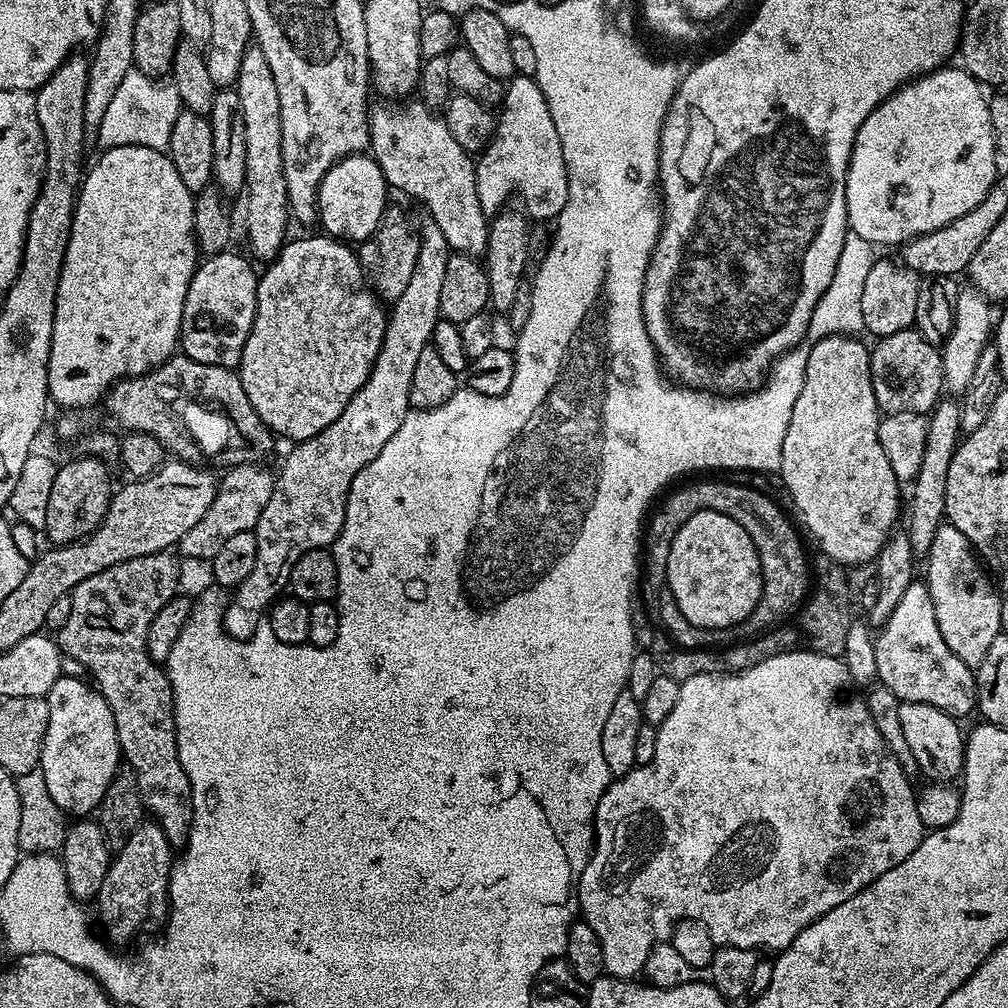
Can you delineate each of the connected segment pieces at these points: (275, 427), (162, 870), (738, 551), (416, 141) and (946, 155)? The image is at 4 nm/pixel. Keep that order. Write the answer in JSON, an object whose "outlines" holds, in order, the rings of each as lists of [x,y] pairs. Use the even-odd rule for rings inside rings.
{"outlines":[[[[327,234],[319,235],[304,236],[301,240],[289,239],[280,249],[275,260],[265,267],[268,269],[259,273],[256,282],[254,326],[250,326],[250,338],[246,338],[246,346],[242,350],[238,369],[242,390],[246,390],[246,398],[250,398],[250,406],[254,406],[254,410],[258,410],[258,418],[262,418],[262,422],[277,437],[285,436],[286,439],[292,440],[291,442],[309,440],[322,434],[322,430],[326,430],[326,426],[330,426],[330,422],[334,422],[334,418],[338,418],[338,414],[342,414],[342,410],[346,410],[346,402],[350,402],[350,398],[354,398],[354,394],[358,394],[358,390],[362,390],[366,378],[370,378],[370,374],[374,370],[374,362],[378,358],[378,350],[382,350],[382,342],[388,326],[385,305],[380,297],[368,287],[368,281],[360,265],[359,255],[353,249],[351,252],[348,249],[351,247],[345,241],[335,239]]],[[[155,822],[140,824],[119,845],[98,897],[100,920],[104,923],[103,935],[113,945],[128,944],[143,932],[156,934],[163,929],[168,919],[168,880],[172,877],[173,867],[174,849]]],[[[702,510],[682,522],[678,534],[674,534],[672,545],[668,551],[667,591],[671,592],[678,610],[686,614],[686,622],[699,628],[719,630],[741,624],[758,606],[758,598],[762,594],[762,574],[758,562],[758,550],[754,550],[754,542],[750,542],[750,534],[734,522],[734,518],[726,518],[726,514],[718,514],[718,510]]],[[[380,102],[380,104],[371,109],[368,118],[368,143],[370,145],[370,155],[373,160],[378,162],[378,166],[382,170],[382,174],[386,178],[389,189],[396,190],[401,188],[408,196],[413,196],[414,199],[424,204],[424,208],[429,212],[431,223],[438,226],[438,230],[442,230],[442,234],[446,237],[449,249],[456,254],[467,254],[475,256],[477,258],[483,257],[487,250],[487,238],[488,238],[488,227],[489,217],[485,216],[482,210],[482,202],[478,202],[478,186],[476,185],[476,165],[473,157],[466,150],[462,150],[462,146],[458,146],[458,142],[454,139],[454,134],[450,134],[450,130],[444,125],[443,119],[439,115],[434,114],[433,109],[429,108],[427,104],[423,102],[415,102],[416,104],[408,104],[412,102],[404,102],[399,106],[393,106],[388,102]]],[[[945,66],[936,69],[935,72],[927,72],[924,76],[917,76],[915,80],[909,80],[904,87],[887,96],[870,115],[862,122],[862,126],[856,132],[852,157],[848,159],[848,177],[846,178],[846,210],[848,211],[848,227],[851,232],[858,234],[858,238],[866,238],[873,246],[880,244],[903,245],[905,242],[921,236],[927,232],[938,230],[954,218],[962,218],[966,210],[974,210],[982,198],[990,190],[990,186],[998,175],[998,157],[994,146],[994,130],[990,126],[990,110],[988,109],[989,97],[984,96],[985,89],[980,81],[975,80],[963,67]]]]}

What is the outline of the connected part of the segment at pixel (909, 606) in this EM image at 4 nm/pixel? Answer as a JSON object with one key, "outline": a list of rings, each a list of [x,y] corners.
{"outline":[[[913,582],[906,589],[906,594],[902,594],[902,599],[898,601],[898,607],[894,609],[894,614],[890,614],[890,618],[875,633],[875,650],[874,656],[877,659],[877,677],[879,683],[884,684],[890,690],[894,690],[894,694],[901,702],[909,704],[910,702],[926,702],[926,706],[934,706],[938,710],[942,710],[946,714],[957,718],[968,716],[971,712],[977,711],[976,707],[976,674],[973,669],[966,666],[966,662],[962,662],[962,658],[958,658],[958,654],[954,654],[954,650],[950,650],[950,646],[946,646],[946,638],[942,638],[942,630],[938,630],[938,618],[934,614],[934,598],[930,598],[930,590],[927,583]]]}

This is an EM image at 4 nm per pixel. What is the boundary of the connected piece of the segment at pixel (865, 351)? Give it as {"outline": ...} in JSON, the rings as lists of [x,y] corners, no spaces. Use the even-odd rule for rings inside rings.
{"outline":[[[855,335],[827,336],[812,345],[806,358],[802,391],[798,393],[798,402],[794,402],[790,426],[782,442],[779,479],[784,479],[792,504],[804,519],[809,534],[820,543],[819,551],[845,566],[871,565],[897,527],[896,519],[902,516],[902,484],[896,479],[890,458],[886,458],[886,450],[882,450],[878,438],[882,413],[874,398],[871,365],[869,345]]]}

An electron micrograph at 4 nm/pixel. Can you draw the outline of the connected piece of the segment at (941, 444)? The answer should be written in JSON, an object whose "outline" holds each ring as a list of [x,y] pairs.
{"outline":[[[947,398],[937,400],[935,408],[928,416],[926,450],[922,450],[922,466],[918,466],[916,479],[910,484],[912,497],[909,500],[907,497],[906,500],[906,520],[908,516],[906,531],[910,538],[910,546],[917,557],[927,557],[934,542],[934,534],[938,534],[938,526],[945,523],[946,474],[950,474],[950,462],[954,458],[961,436],[960,404]]]}

